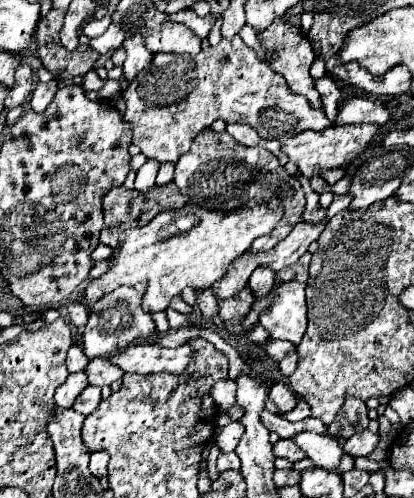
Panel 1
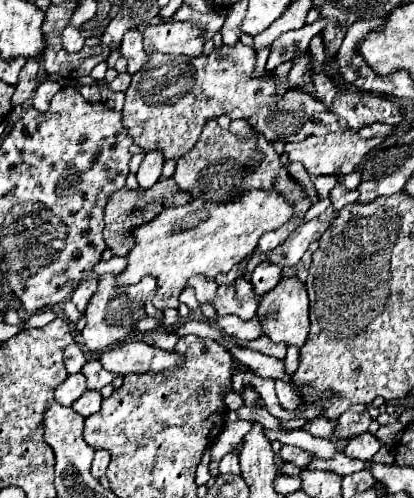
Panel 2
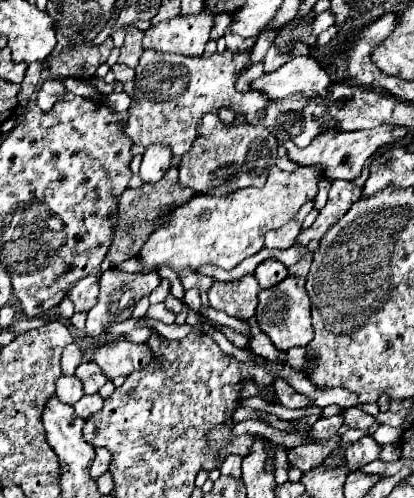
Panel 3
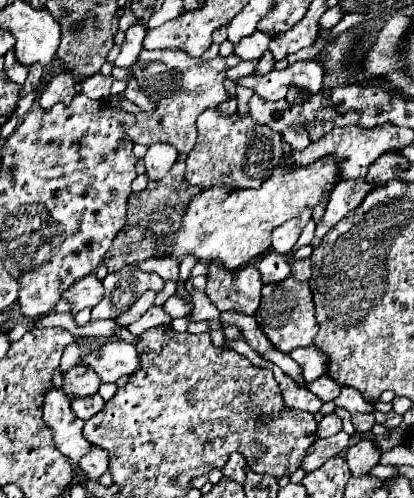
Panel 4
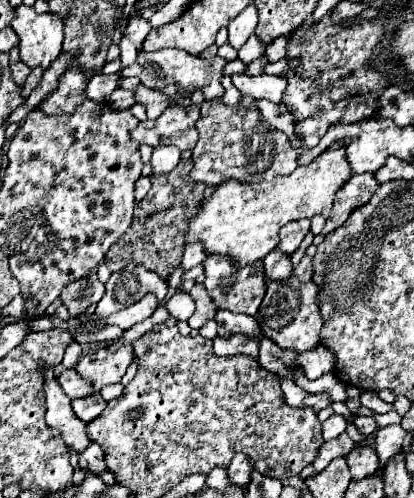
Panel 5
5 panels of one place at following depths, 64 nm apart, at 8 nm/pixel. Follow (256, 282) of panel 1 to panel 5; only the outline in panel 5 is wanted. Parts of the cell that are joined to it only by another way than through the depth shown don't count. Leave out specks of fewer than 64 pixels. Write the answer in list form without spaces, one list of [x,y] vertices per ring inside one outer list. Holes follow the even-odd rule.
[[[272,250],[266,258],[264,258],[264,272],[266,272],[266,280],[286,280],[292,274],[292,262],[290,256],[280,252],[280,250]]]

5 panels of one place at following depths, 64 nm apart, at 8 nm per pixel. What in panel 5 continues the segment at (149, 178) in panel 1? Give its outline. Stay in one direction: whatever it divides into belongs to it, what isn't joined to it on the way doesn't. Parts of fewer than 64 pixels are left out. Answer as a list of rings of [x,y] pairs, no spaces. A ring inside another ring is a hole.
[[[156,146],[150,160],[154,174],[168,174],[170,170],[176,168],[178,162],[180,162],[180,150],[176,146]]]

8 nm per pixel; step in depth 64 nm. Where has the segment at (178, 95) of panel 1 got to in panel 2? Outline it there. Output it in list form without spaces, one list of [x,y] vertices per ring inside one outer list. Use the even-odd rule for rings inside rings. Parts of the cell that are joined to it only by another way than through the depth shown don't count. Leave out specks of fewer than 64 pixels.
[[[242,42],[216,48],[212,54],[198,58],[148,54],[146,64],[132,76],[126,90],[122,112],[128,136],[134,144],[142,146],[144,152],[162,150],[166,160],[178,160],[196,144],[206,120],[222,114],[232,120],[244,118],[256,132],[274,142],[300,142],[306,140],[306,136],[334,132],[334,116],[320,100],[294,90],[278,96],[274,78],[268,74],[256,80],[252,78],[254,64],[256,52]]]

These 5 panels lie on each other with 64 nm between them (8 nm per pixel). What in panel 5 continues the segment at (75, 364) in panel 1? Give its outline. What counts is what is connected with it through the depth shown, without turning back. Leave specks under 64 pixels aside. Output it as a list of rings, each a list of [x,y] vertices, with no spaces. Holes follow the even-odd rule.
[[[72,342],[68,348],[66,348],[66,354],[64,354],[64,368],[72,368],[78,360],[80,360],[80,354],[82,354],[82,346],[78,342]]]

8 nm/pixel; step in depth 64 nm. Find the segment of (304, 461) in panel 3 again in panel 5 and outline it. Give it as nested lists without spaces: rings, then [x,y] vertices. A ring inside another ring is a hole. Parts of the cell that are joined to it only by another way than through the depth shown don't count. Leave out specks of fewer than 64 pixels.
[[[344,432],[344,434],[340,434],[338,438],[324,442],[324,446],[320,448],[320,452],[318,452],[316,460],[314,460],[314,468],[316,468],[316,470],[324,470],[334,458],[344,458],[344,456],[348,456],[354,448],[356,448],[354,440]]]

